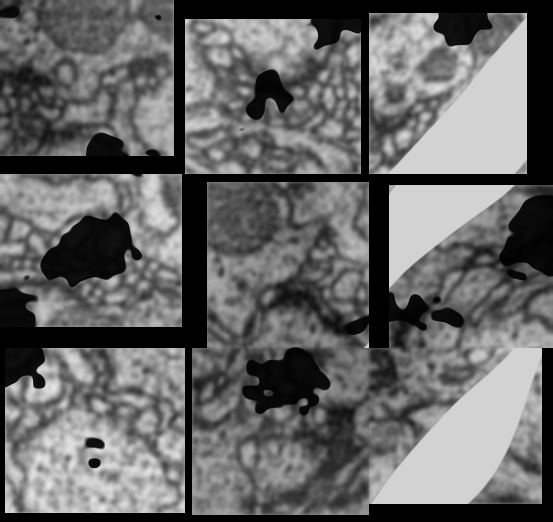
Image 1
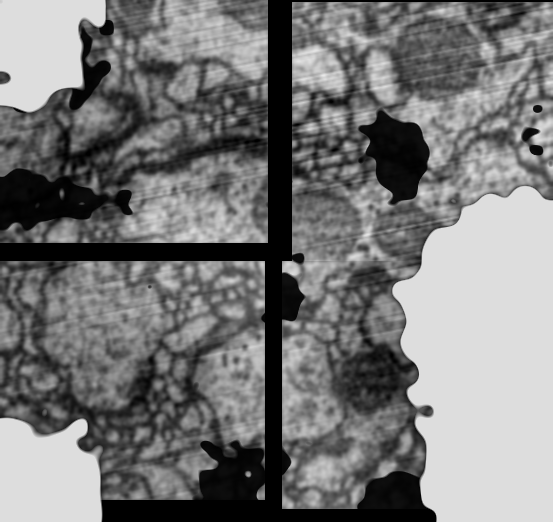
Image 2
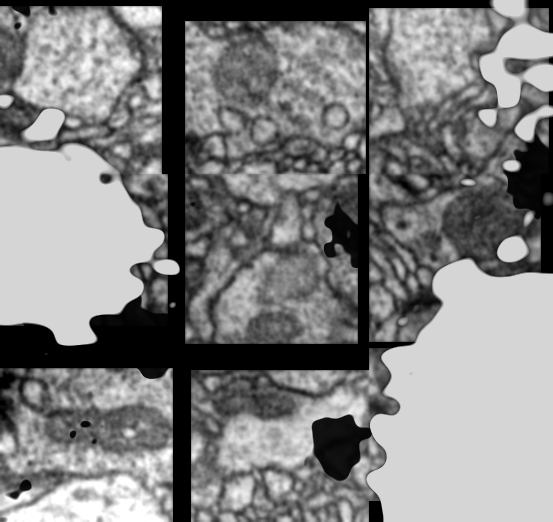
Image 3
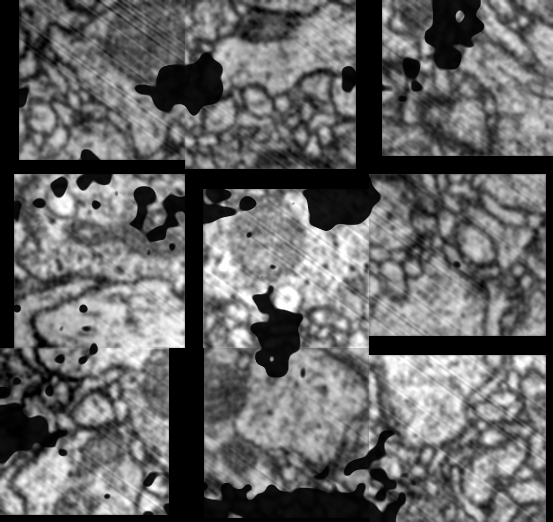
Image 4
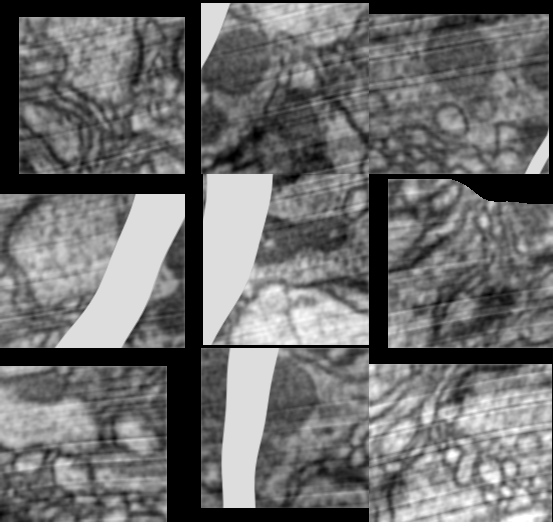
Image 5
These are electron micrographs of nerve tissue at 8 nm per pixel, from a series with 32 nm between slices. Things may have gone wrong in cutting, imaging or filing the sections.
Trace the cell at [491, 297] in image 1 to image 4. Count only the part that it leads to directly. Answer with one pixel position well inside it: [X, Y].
[65, 424]

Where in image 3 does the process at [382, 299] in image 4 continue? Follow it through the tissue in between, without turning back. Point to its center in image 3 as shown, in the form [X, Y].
[438, 17]

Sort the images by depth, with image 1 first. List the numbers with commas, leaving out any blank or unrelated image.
1, 2, 4, 5, 3

